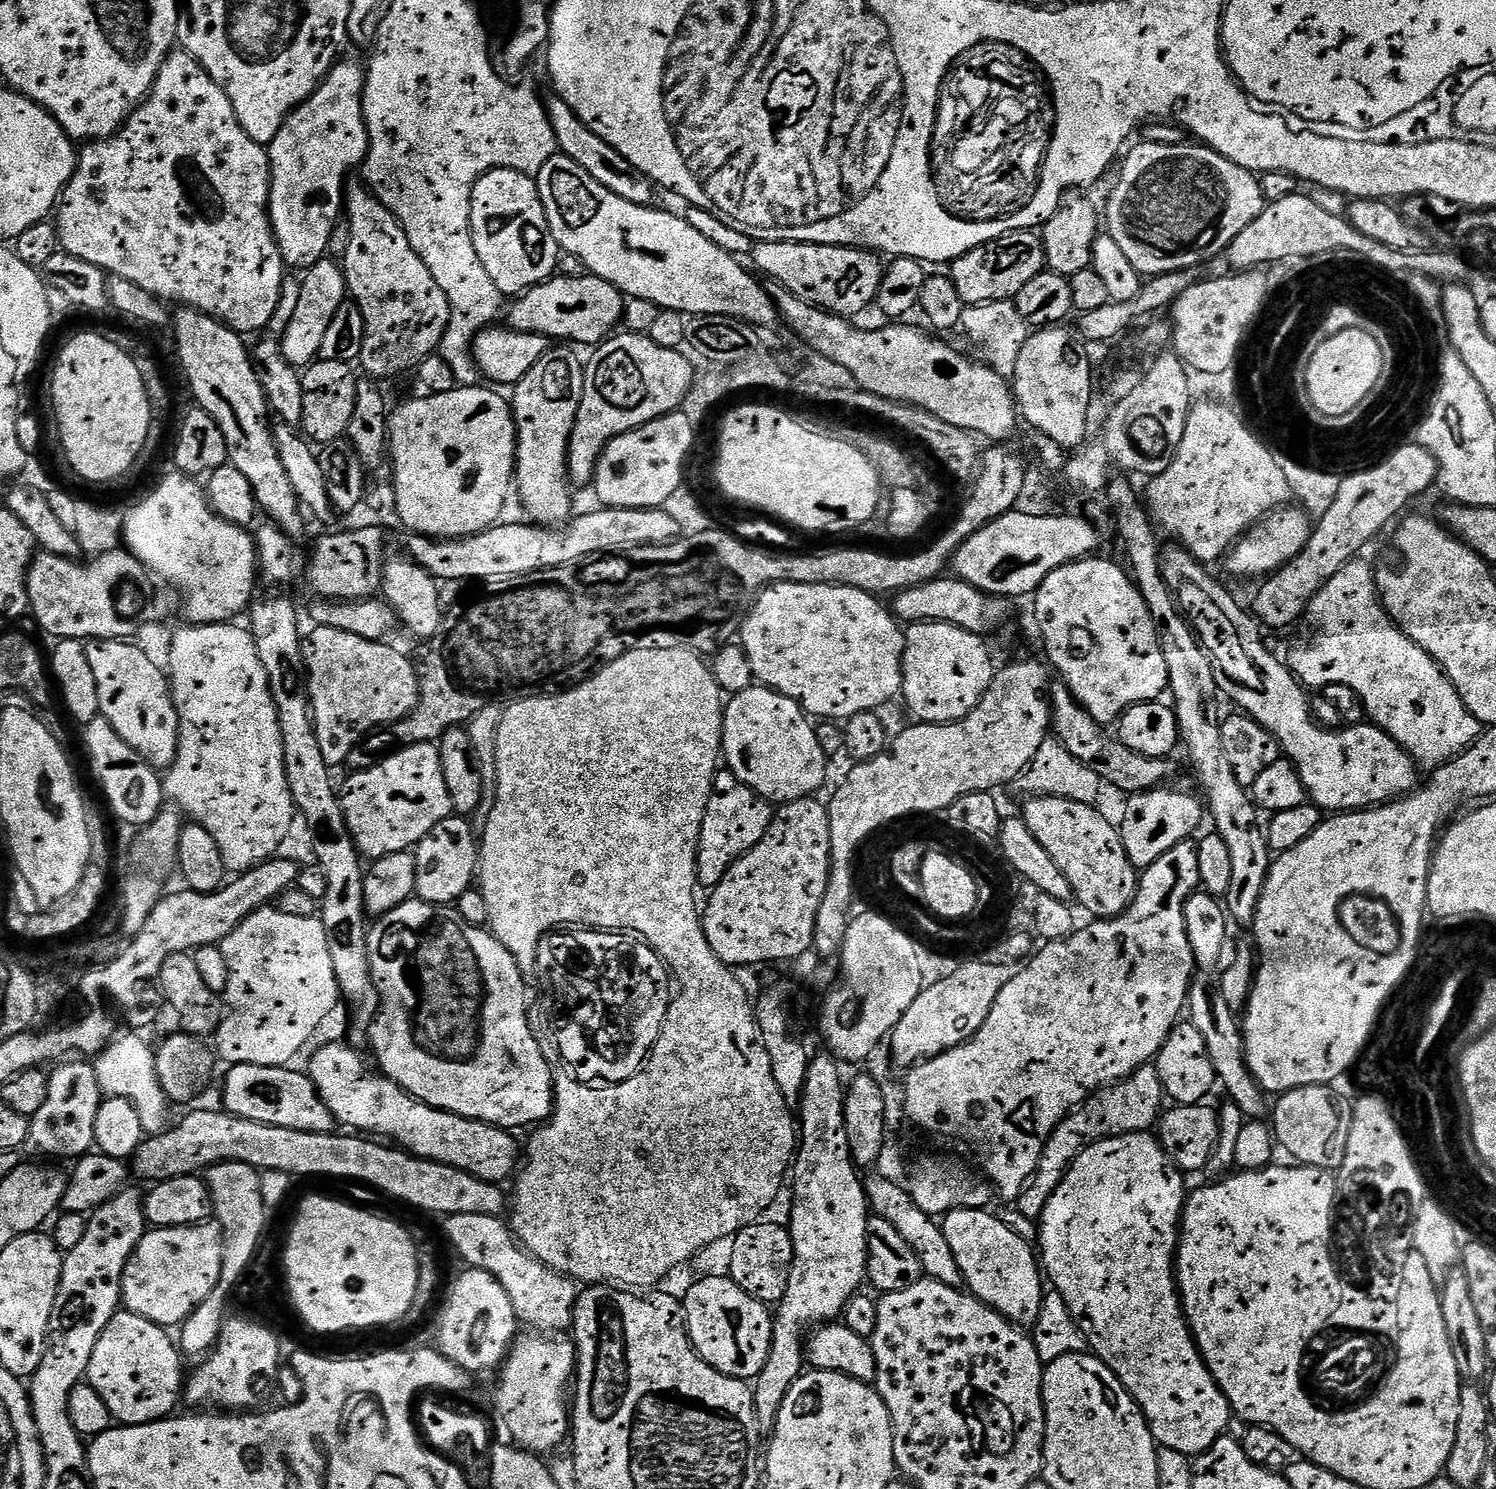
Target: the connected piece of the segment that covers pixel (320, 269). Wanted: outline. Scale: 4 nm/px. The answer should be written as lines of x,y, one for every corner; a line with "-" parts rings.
325,258
317,262
315,266
303,273
304,285
300,288
300,297
292,308
292,317
284,328
284,336
279,337
282,354
286,354
286,360
295,366
297,370
303,370
309,364
315,364
322,342
326,338
326,330
330,330
330,322
334,322
334,314
346,302
349,295
348,279
344,277
343,267
336,264
332,258

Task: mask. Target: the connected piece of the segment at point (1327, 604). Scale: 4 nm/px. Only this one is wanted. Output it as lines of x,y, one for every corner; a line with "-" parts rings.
1357,558
1338,570
1338,574
1312,600
1307,615
1310,620
1312,616
1316,637
1305,648
1294,649
1292,657
1287,657
1286,660
1292,675
1305,689
1328,688
1331,684
1349,688
1364,703
1364,708
1368,711
1367,719
1390,734
1390,738
1400,743
1417,765
1424,767
1425,764
1428,770
1435,770
1441,764
1448,763
1480,739
1480,720
1468,712
1444,669
1429,652
1419,648
1399,626
1393,624
1391,616
1380,603
1373,565
1368,565
1364,558

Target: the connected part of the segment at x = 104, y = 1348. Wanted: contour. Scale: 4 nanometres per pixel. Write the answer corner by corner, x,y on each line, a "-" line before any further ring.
117,1310
106,1330
102,1330
98,1346
94,1346
94,1354
90,1354
86,1382
96,1391
98,1398
106,1402
117,1425
153,1424
155,1420
168,1419
177,1411
176,1403
182,1400
182,1389
186,1384
186,1371
177,1341
168,1336
171,1336
169,1329
127,1310

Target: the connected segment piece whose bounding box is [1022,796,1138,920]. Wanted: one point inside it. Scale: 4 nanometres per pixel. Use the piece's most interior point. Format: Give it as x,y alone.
1087,848

